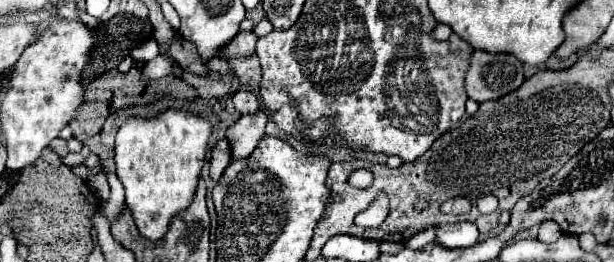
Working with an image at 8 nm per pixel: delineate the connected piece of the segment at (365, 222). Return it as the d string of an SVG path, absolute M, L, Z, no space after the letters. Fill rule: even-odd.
M378 195L378 201L374 201L366 210L359 212L354 221L360 227L380 227L386 217L388 217L388 197Z

